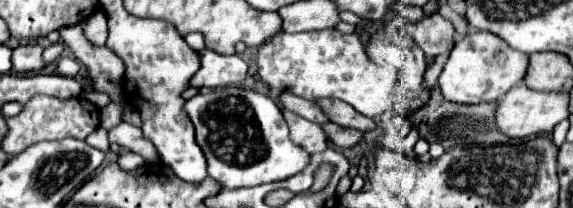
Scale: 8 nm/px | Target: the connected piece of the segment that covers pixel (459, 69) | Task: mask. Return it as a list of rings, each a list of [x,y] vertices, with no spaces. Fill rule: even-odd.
[[[469,32],[463,40],[459,40],[453,46],[449,60],[445,62],[443,72],[437,80],[437,86],[443,98],[449,102],[457,104],[497,102],[511,86],[523,80],[527,64],[529,64],[527,54],[509,48],[507,42],[501,40],[499,36],[489,32]]]

